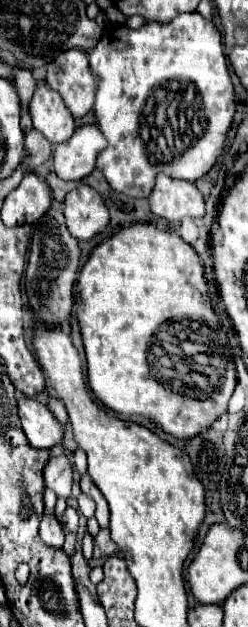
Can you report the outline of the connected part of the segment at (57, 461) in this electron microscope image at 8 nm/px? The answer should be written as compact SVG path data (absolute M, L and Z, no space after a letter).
M65 455L51 457L43 471L45 487L55 491L57 497L71 497L71 485L73 485L73 467Z

